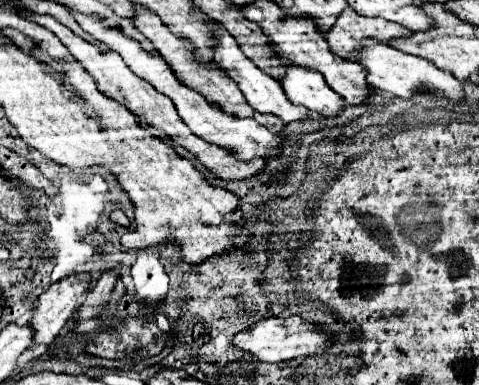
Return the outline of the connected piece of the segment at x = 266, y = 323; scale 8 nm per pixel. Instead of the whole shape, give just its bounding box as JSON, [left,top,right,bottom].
[234,316,330,362]

